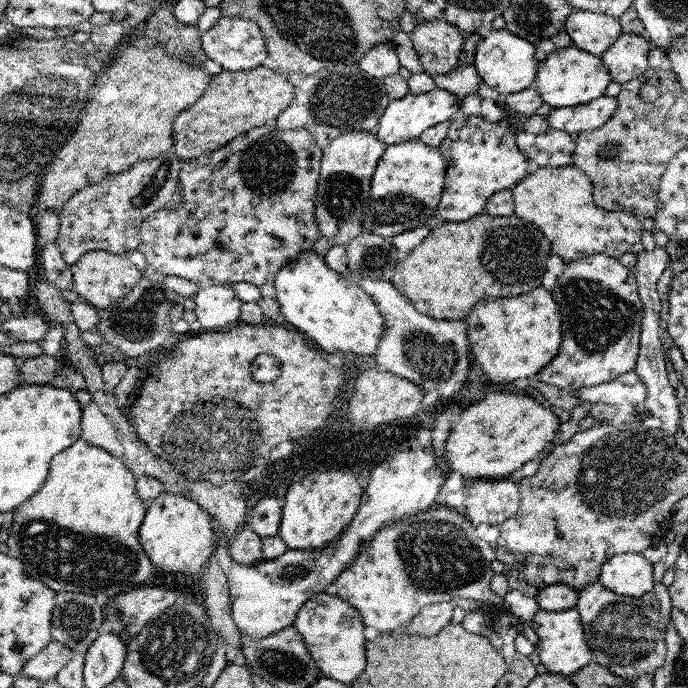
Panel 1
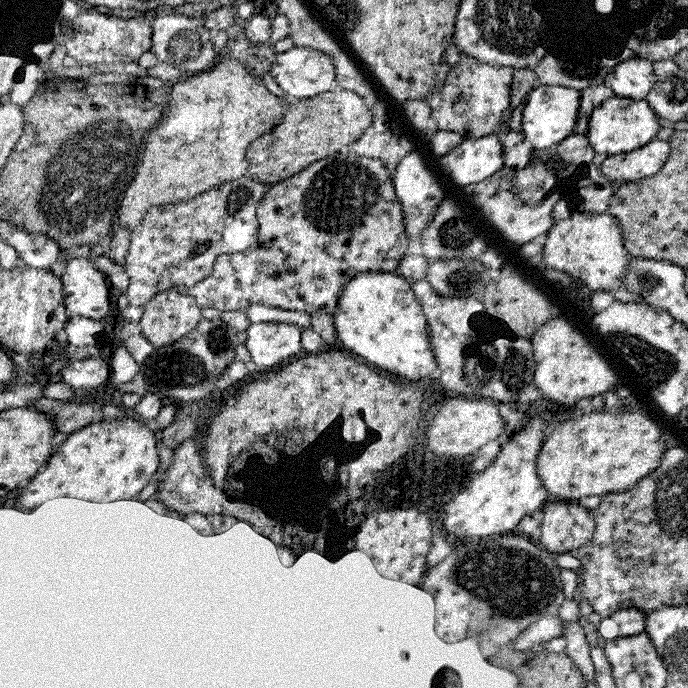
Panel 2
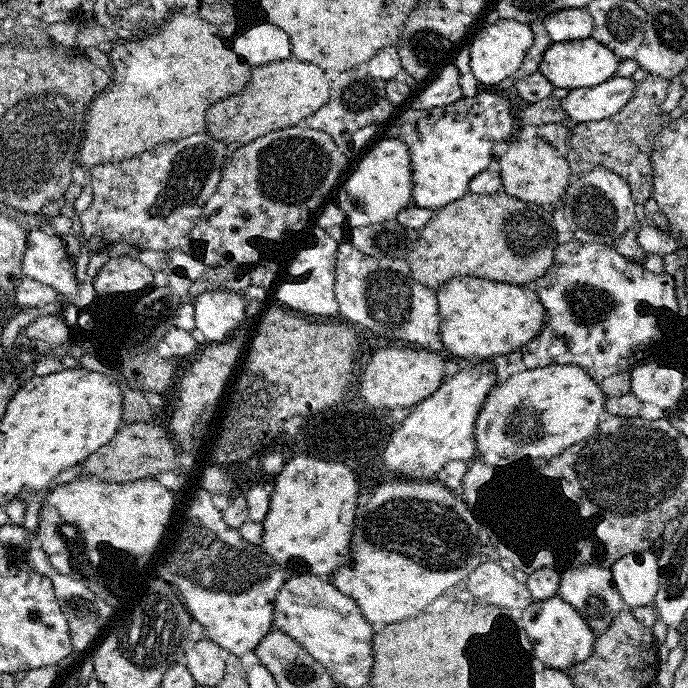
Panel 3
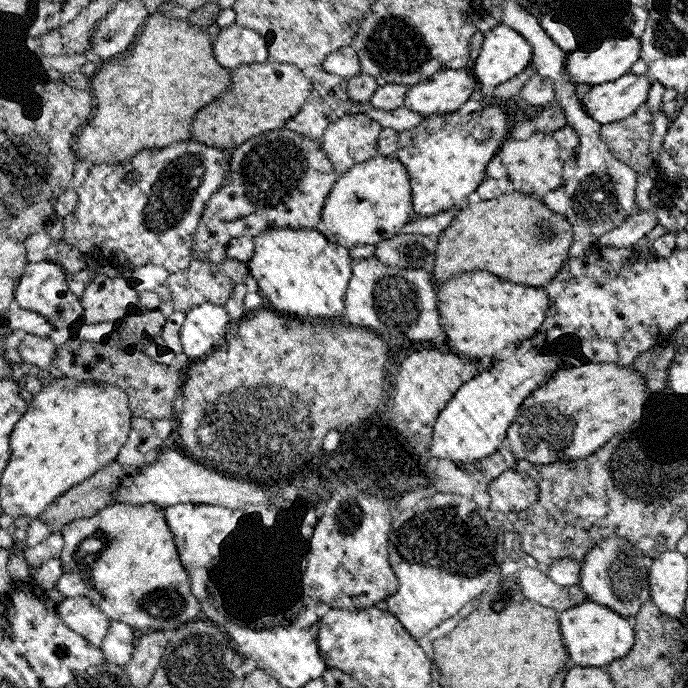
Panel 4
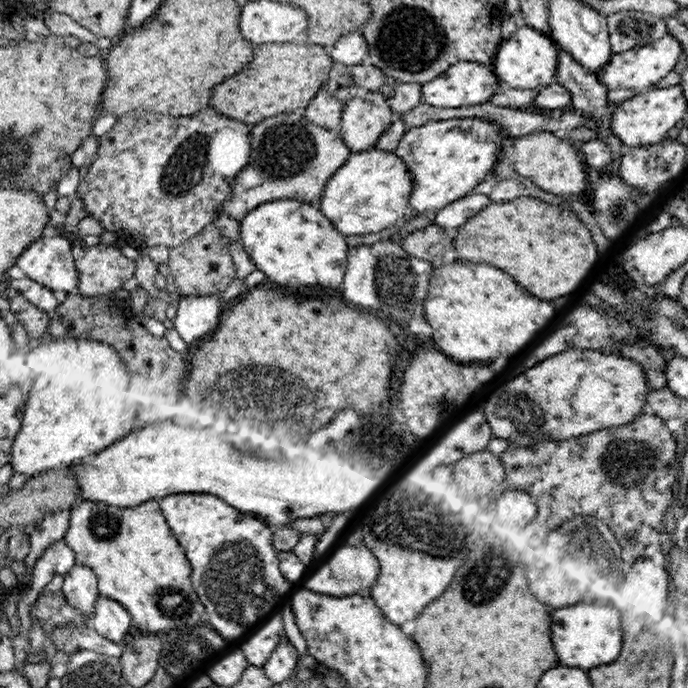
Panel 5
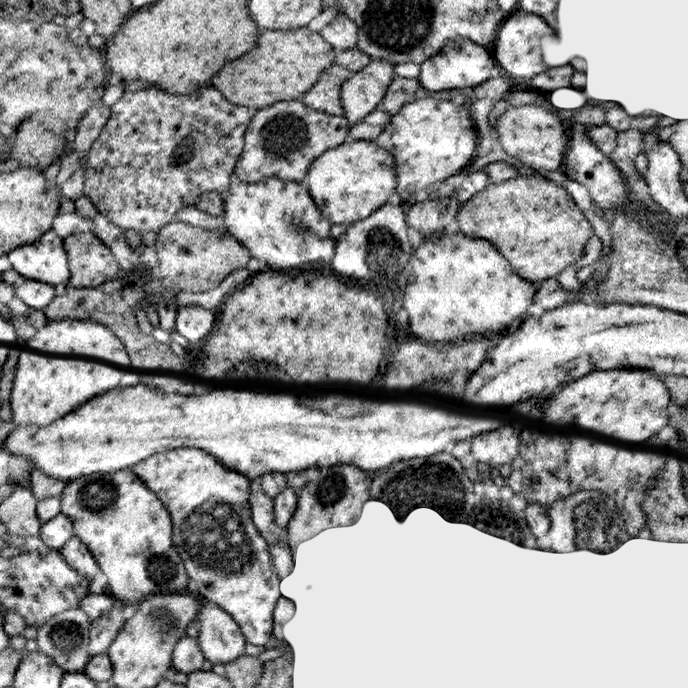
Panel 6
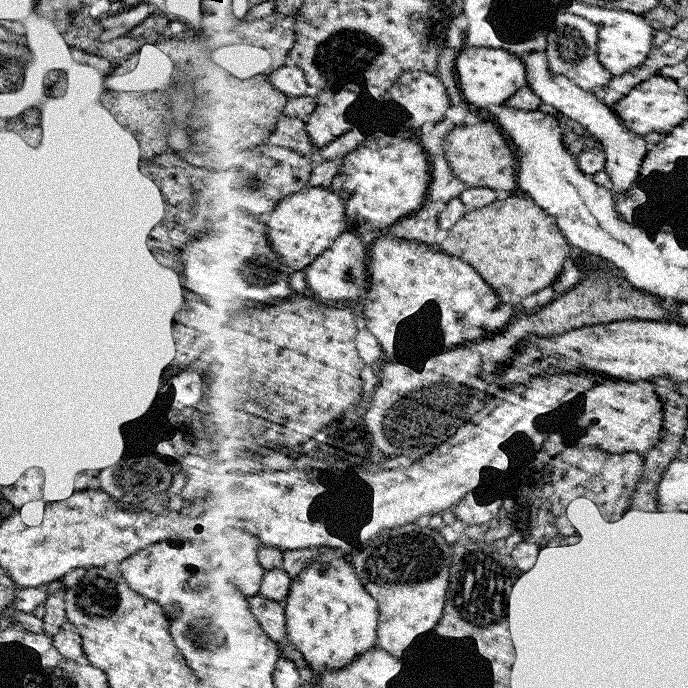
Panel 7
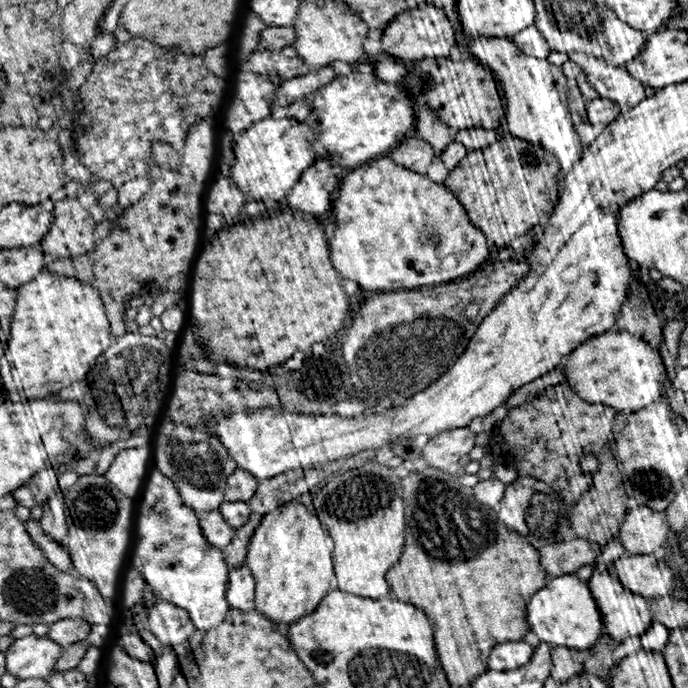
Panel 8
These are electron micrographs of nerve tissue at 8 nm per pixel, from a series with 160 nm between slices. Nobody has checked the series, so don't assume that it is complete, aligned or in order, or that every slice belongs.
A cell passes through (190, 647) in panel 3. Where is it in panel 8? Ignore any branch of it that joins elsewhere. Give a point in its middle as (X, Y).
(171, 624)

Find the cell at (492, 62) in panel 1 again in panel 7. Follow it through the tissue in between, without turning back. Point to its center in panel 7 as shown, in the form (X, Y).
(487, 77)

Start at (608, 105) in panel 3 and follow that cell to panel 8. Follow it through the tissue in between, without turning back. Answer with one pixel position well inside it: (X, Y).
(673, 56)

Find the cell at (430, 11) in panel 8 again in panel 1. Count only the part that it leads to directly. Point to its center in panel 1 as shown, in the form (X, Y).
(406, 120)

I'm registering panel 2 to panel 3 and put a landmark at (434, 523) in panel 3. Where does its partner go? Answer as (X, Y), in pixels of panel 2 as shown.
(515, 562)

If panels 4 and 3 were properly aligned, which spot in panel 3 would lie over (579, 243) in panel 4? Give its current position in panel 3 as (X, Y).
(572, 242)

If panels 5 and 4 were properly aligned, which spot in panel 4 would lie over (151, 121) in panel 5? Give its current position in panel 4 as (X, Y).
(142, 144)

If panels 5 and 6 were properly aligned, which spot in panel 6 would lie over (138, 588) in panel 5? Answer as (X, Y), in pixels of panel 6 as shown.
(112, 546)

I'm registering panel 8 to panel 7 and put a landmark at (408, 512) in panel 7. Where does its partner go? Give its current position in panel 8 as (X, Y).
(374, 451)

